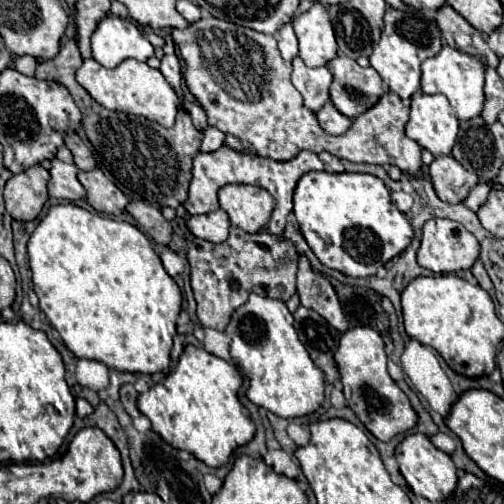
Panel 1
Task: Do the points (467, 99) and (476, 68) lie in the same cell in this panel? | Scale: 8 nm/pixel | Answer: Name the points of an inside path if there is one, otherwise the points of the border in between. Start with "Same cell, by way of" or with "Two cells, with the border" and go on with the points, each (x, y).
Same cell, by way of (470, 84)

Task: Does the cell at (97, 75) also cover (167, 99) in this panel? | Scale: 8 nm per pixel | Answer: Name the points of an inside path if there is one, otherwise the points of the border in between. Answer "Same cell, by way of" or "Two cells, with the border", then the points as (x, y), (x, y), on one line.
Same cell, by way of (133, 83)

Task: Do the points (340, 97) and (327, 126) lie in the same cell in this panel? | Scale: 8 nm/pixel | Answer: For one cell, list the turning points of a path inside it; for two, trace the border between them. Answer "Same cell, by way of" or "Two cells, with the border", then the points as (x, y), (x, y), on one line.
Two cells, with the border (330, 102), (337, 108), (337, 111), (340, 111), (343, 115), (345, 115), (345, 117), (347, 117), (347, 119), (352, 120)

